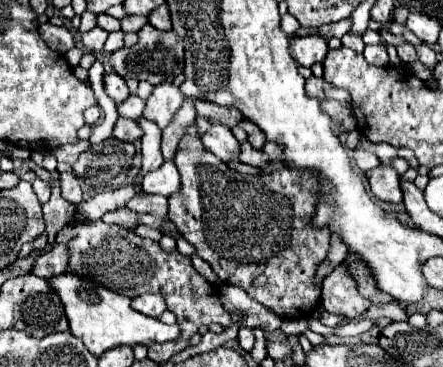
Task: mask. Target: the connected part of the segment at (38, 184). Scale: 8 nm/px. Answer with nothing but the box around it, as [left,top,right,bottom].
[33,178,51,204]

